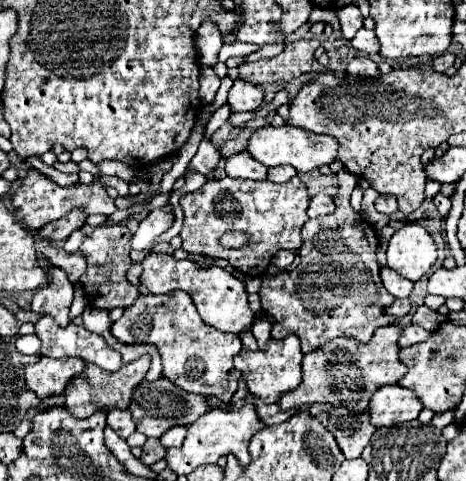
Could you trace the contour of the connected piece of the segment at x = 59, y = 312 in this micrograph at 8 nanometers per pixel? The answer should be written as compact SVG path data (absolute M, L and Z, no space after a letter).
M49 269L49 283L41 287L31 301L31 311L39 315L51 315L59 327L69 323L69 305L73 301L73 285L63 269Z

